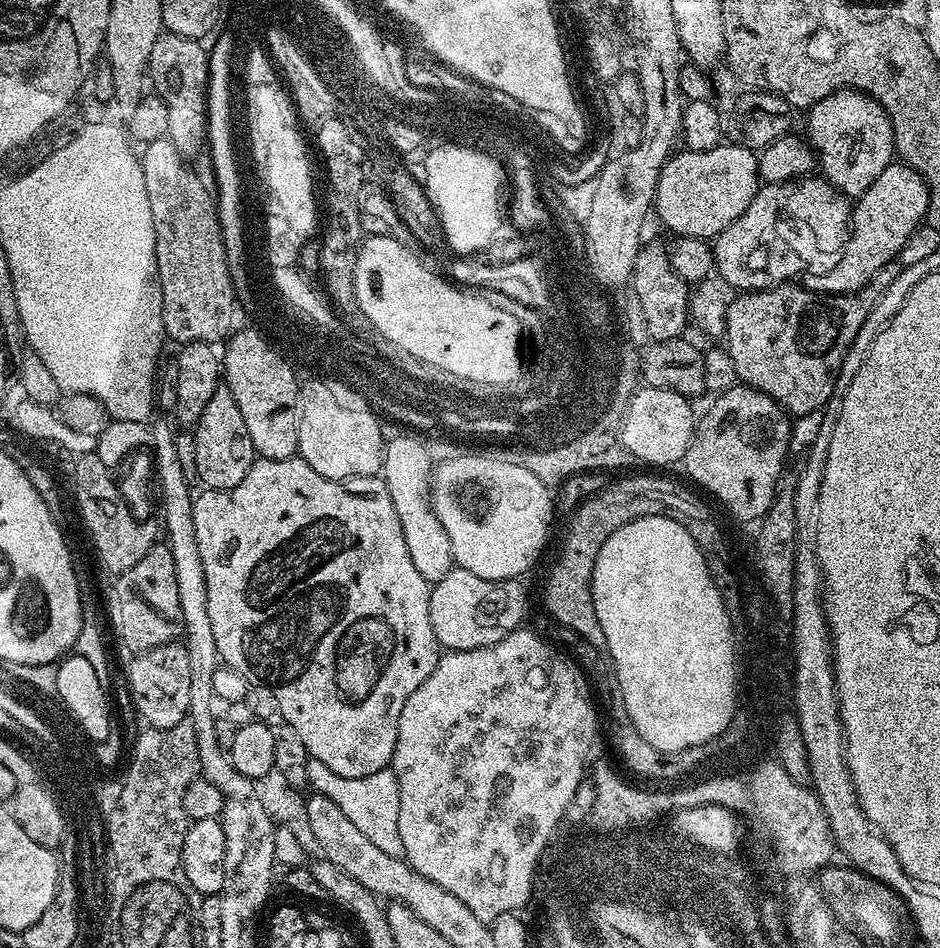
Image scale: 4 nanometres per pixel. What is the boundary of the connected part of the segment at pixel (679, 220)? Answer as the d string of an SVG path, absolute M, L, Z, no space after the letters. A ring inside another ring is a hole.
M722 142L714 150L680 150L669 156L660 172L654 212L672 234L711 241L742 215L760 187L758 156L751 148Z

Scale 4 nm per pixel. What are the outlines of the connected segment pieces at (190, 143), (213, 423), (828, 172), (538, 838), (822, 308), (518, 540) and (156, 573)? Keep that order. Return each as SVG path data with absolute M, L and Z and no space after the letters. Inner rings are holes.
M165 31L157 41L154 42L153 49L150 50L148 58L147 75L156 84L160 84L159 91L162 93L164 101L168 103L170 110L170 126L168 127L167 139L176 143L176 149L185 158L193 158L200 151L205 151L208 140L208 86L210 83L210 73L208 70L208 57L210 55L207 47L203 48L200 40L191 40L185 36L179 36L176 32Z
M221 386L214 398L206 402L206 410L202 410L200 419L194 425L194 435L196 480L204 483L205 489L225 492L238 486L258 459L254 442L250 442L250 433L246 430L246 421L242 418L242 410L238 410L238 402L234 402L234 394L227 386Z
M840 88L807 109L807 143L816 153L823 179L833 184L845 197L858 198L894 160L892 123L882 106L872 96L855 88Z
M521 626L516 631L511 632L506 638L502 638L502 642L494 642L494 646L482 646L474 650L462 650L454 652L445 651L440 657L440 661L434 666L434 670L430 674L430 678L426 678L426 682L422 682L422 686L418 686L418 690L414 690L414 694L410 694L410 698L406 698L406 706L402 706L402 718L398 718L398 742L394 748L392 755L391 770L397 776L398 797L399 797L399 813L398 827L402 836L402 843L405 847L403 854L404 860L420 875L425 876L430 882L436 883L442 890L449 891L450 894L464 902L466 906L474 912L474 917L491 922L497 920L502 914L507 912L519 913L520 907L531 898L534 894L533 876L535 874L535 862L537 861L537 852L544 844L545 837L548 837L549 828L552 828L556 822L556 818L560 816L561 809L568 805L568 798L572 796L573 788L576 788L576 782L580 779L580 767L584 761L584 755L588 749L588 742L591 740L592 728L598 724L596 717L596 708L592 705L592 692L588 689L588 680L580 673L580 668L576 664L571 664L566 657L560 652L555 652L546 641L540 636L535 636L532 632L527 632L527 627Z
M896 262L882 266L865 288L841 296L799 288L796 282L733 295L728 300L723 335L728 338L726 347L734 358L737 381L774 398L789 417L821 411L832 396L850 342L900 269Z
M493 456L489 460L456 460L455 463L448 463L440 470L440 476L437 476L436 489L430 494L430 503L434 514L438 518L438 522L442 522L442 526L446 530L446 534L450 534L450 542L452 543L452 559L457 565L466 570L470 570L470 574L478 574L478 578L486 578L487 580L514 580L523 577L523 572L528 572L536 564L536 559L540 556L540 551L544 548L544 543L548 540L548 531L552 528L552 496L550 488L540 481L530 472L523 469L520 465L514 463L498 462Z
M157 542L152 549L130 570L119 573L112 584L112 593L108 596L106 616L112 619L112 628L116 636L128 648L136 648L137 653L149 652L163 644L173 643L181 635L182 621L179 606L178 580L174 577L175 566L169 545ZM143 571L147 580L142 580L139 573ZM160 581L168 582L169 590L164 593L164 586Z

